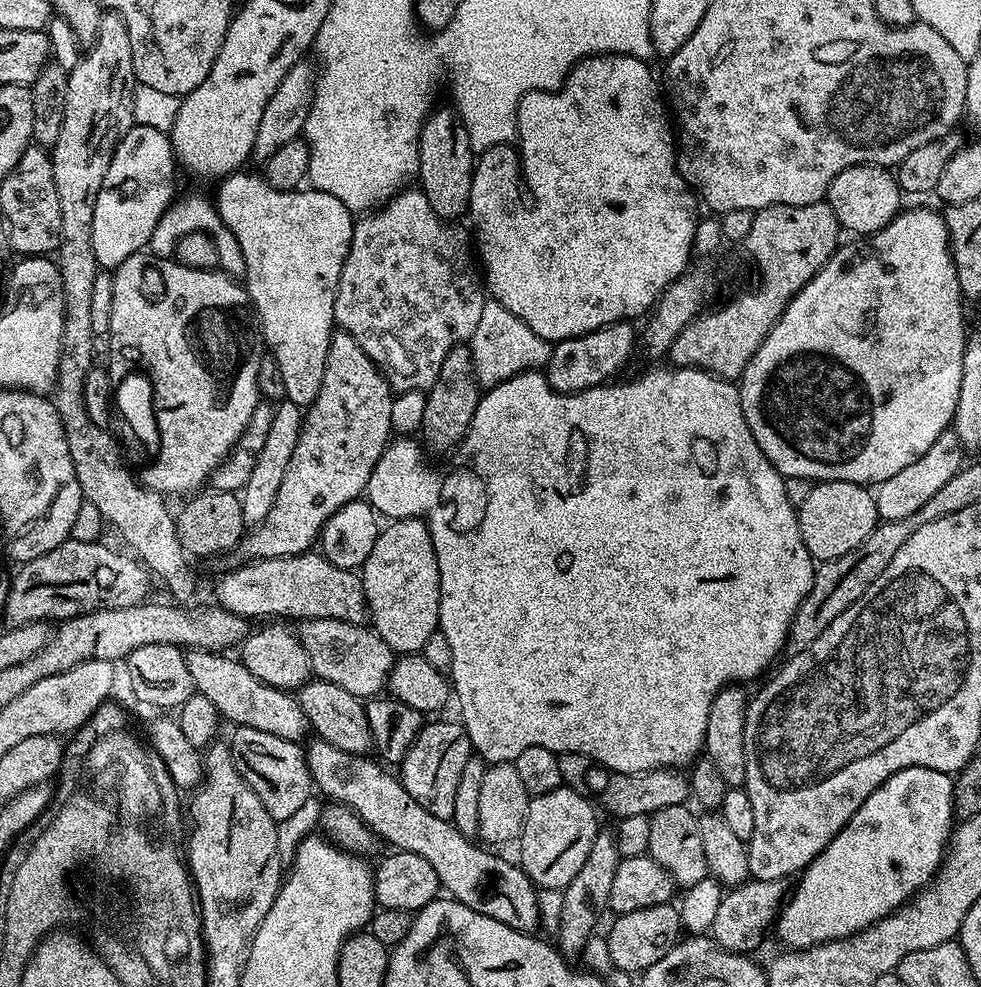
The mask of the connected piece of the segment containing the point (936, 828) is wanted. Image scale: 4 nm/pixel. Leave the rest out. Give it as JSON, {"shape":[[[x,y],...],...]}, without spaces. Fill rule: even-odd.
{"shape":[[[929,768],[898,770],[898,774],[886,778],[886,782],[882,782],[882,786],[878,786],[878,790],[874,790],[874,794],[870,794],[870,798],[866,798],[866,802],[862,802],[862,806],[858,806],[858,810],[852,815],[850,822],[846,822],[844,829],[808,863],[803,872],[799,873],[798,879],[795,881],[795,883],[797,882],[796,889],[793,892],[791,889],[790,895],[785,899],[778,913],[778,928],[780,924],[780,940],[784,943],[783,947],[788,950],[799,950],[814,948],[819,944],[829,944],[831,940],[844,940],[847,936],[853,936],[855,932],[866,931],[872,924],[876,924],[889,916],[890,913],[903,908],[917,892],[921,892],[932,881],[932,877],[940,871],[940,865],[945,859],[946,849],[954,831],[954,823],[952,824],[952,820],[954,821],[952,810],[953,783],[953,777],[949,773],[930,770]]]}

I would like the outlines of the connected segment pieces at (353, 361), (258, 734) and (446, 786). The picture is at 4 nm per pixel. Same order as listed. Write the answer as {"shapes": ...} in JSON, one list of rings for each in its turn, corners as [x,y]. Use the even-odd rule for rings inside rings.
{"shapes":[[[[339,330],[333,331],[332,341],[328,347],[328,357],[326,358],[326,370],[322,374],[322,386],[318,390],[314,402],[307,405],[305,412],[308,413],[305,414],[304,421],[300,424],[300,437],[297,438],[296,445],[293,446],[292,453],[288,456],[288,465],[285,466],[284,477],[281,478],[280,485],[276,488],[276,497],[273,498],[272,505],[269,506],[268,513],[264,516],[264,521],[262,521],[253,532],[251,529],[238,545],[239,551],[242,550],[245,552],[245,557],[276,559],[279,556],[304,554],[317,543],[320,531],[324,529],[324,523],[326,523],[343,504],[350,502],[351,500],[361,499],[362,493],[367,489],[368,483],[370,482],[370,474],[374,470],[378,458],[382,458],[382,454],[384,453],[385,448],[388,447],[390,437],[394,432],[391,426],[391,404],[393,402],[393,397],[394,389],[392,385],[389,384],[384,373],[381,372],[380,367],[366,354],[366,350],[362,350],[362,346],[358,346],[358,342],[354,342],[354,338],[350,338],[348,332]]],[[[237,727],[233,732],[236,733],[230,739],[230,747],[238,774],[250,786],[250,790],[262,798],[262,806],[266,806],[276,821],[291,821],[302,802],[309,800],[314,792],[305,749],[295,740],[274,738],[274,734],[262,734],[262,730]]],[[[453,720],[425,723],[424,729],[418,738],[414,738],[410,750],[398,765],[398,779],[406,794],[410,794],[410,798],[414,798],[422,810],[430,810],[434,818],[443,820],[451,820],[454,814],[454,797],[458,791],[458,782],[462,779],[462,770],[474,755],[463,723]]]]}

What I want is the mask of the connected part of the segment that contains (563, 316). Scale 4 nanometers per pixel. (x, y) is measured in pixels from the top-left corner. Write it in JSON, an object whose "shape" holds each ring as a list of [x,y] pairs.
{"shape":[[[605,54],[603,56],[587,56],[585,60],[575,64],[571,72],[568,73],[563,84],[554,92],[527,92],[522,99],[516,111],[516,136],[520,140],[520,149],[515,152],[512,146],[501,146],[498,148],[488,148],[486,151],[479,153],[478,159],[475,161],[472,169],[472,185],[470,186],[470,202],[468,203],[468,212],[472,216],[471,227],[474,229],[474,248],[478,253],[479,263],[482,265],[482,276],[486,281],[487,291],[490,293],[491,299],[498,301],[502,306],[506,306],[506,310],[510,310],[510,314],[520,316],[522,322],[526,322],[526,326],[530,326],[530,330],[534,330],[534,334],[538,334],[541,338],[549,342],[559,342],[561,340],[569,340],[575,336],[581,336],[587,332],[597,332],[603,328],[605,324],[619,324],[621,322],[631,321],[631,316],[643,317],[660,299],[660,295],[667,290],[668,285],[672,284],[684,275],[689,267],[688,259],[694,256],[694,245],[696,242],[696,226],[698,223],[698,215],[696,216],[697,197],[694,195],[688,183],[682,178],[682,174],[676,168],[676,149],[674,147],[674,128],[670,123],[670,112],[666,107],[665,97],[662,95],[661,85],[652,77],[652,72],[648,69],[649,65],[645,61],[639,60],[636,56],[618,56],[615,54]]]}

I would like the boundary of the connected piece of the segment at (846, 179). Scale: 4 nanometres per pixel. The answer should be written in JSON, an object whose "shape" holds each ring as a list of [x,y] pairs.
{"shape":[[[859,164],[842,170],[830,182],[826,193],[826,203],[834,210],[836,220],[845,233],[856,232],[861,237],[870,236],[882,230],[888,223],[900,215],[902,193],[900,183],[887,167],[878,164]]]}

